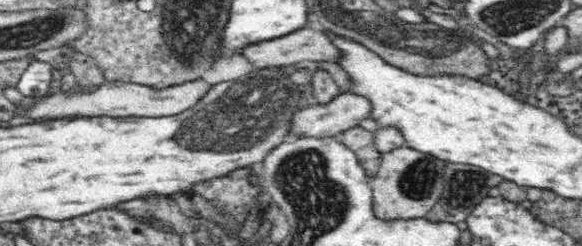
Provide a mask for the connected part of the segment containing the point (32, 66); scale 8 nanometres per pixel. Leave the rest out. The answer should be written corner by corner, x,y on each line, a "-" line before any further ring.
35,55
28,57
27,70
23,72
19,84
16,88
27,97
34,95
35,98
43,97
49,85
52,82
53,70
52,64
39,60

